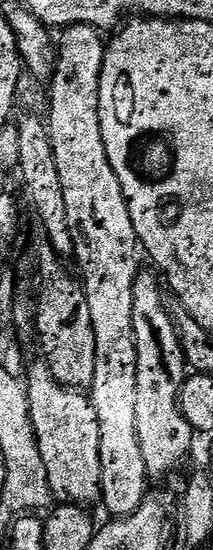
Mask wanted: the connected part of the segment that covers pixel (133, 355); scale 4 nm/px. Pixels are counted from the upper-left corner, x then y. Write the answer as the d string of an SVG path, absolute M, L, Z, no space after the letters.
M74 24L70 28L63 29L62 35L58 40L58 61L54 73L55 79L58 81L64 80L73 72L73 76L69 80L64 80L60 84L53 83L50 88L50 107L46 113L46 125L48 127L49 138L52 139L54 158L57 159L58 175L61 178L62 193L66 202L66 218L70 222L70 230L72 231L72 241L76 247L74 257L75 263L80 263L79 275L82 277L84 293L90 302L90 318L94 326L94 342L96 343L96 357L94 358L94 378L90 385L90 399L94 406L94 414L98 414L98 430L100 431L100 453L102 454L102 482L100 483L100 494L102 497L102 505L109 512L109 517L119 518L121 516L132 516L142 506L144 497L150 491L150 477L146 470L146 458L142 456L142 446L138 442L138 417L137 417L137 399L138 399L138 346L134 338L134 286L136 279L142 275L140 268L140 256L142 260L142 245L138 234L134 230L134 222L130 218L130 210L128 209L130 200L122 190L120 179L116 173L116 168L110 166L110 158L106 154L106 146L102 138L102 130L98 123L100 117L100 79L103 76L103 66L106 53L106 40L101 29L95 28L93 24Z

